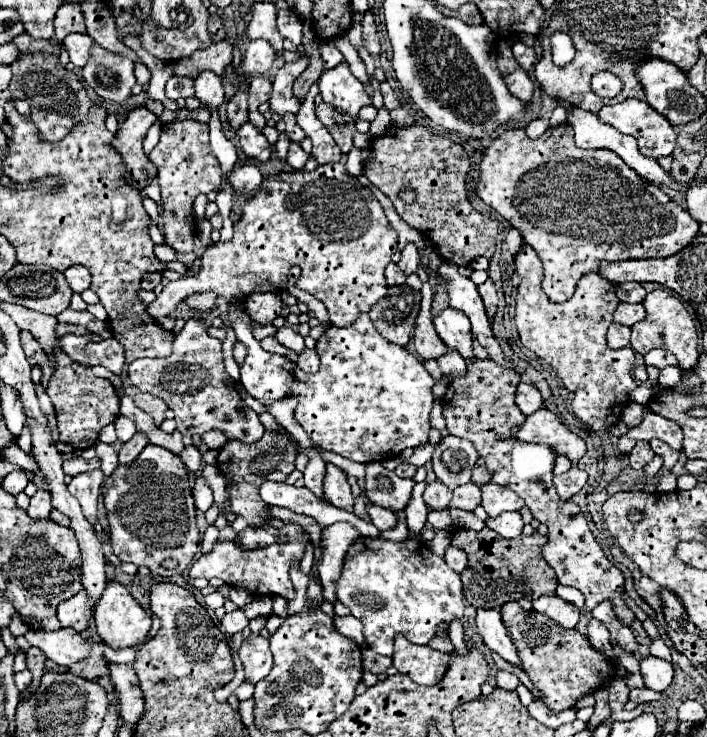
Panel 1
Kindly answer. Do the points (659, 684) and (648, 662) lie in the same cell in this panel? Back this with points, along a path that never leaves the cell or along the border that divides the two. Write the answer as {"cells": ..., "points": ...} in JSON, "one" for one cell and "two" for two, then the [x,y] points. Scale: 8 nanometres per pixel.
{"cells":"one","points":[[653,673]]}

